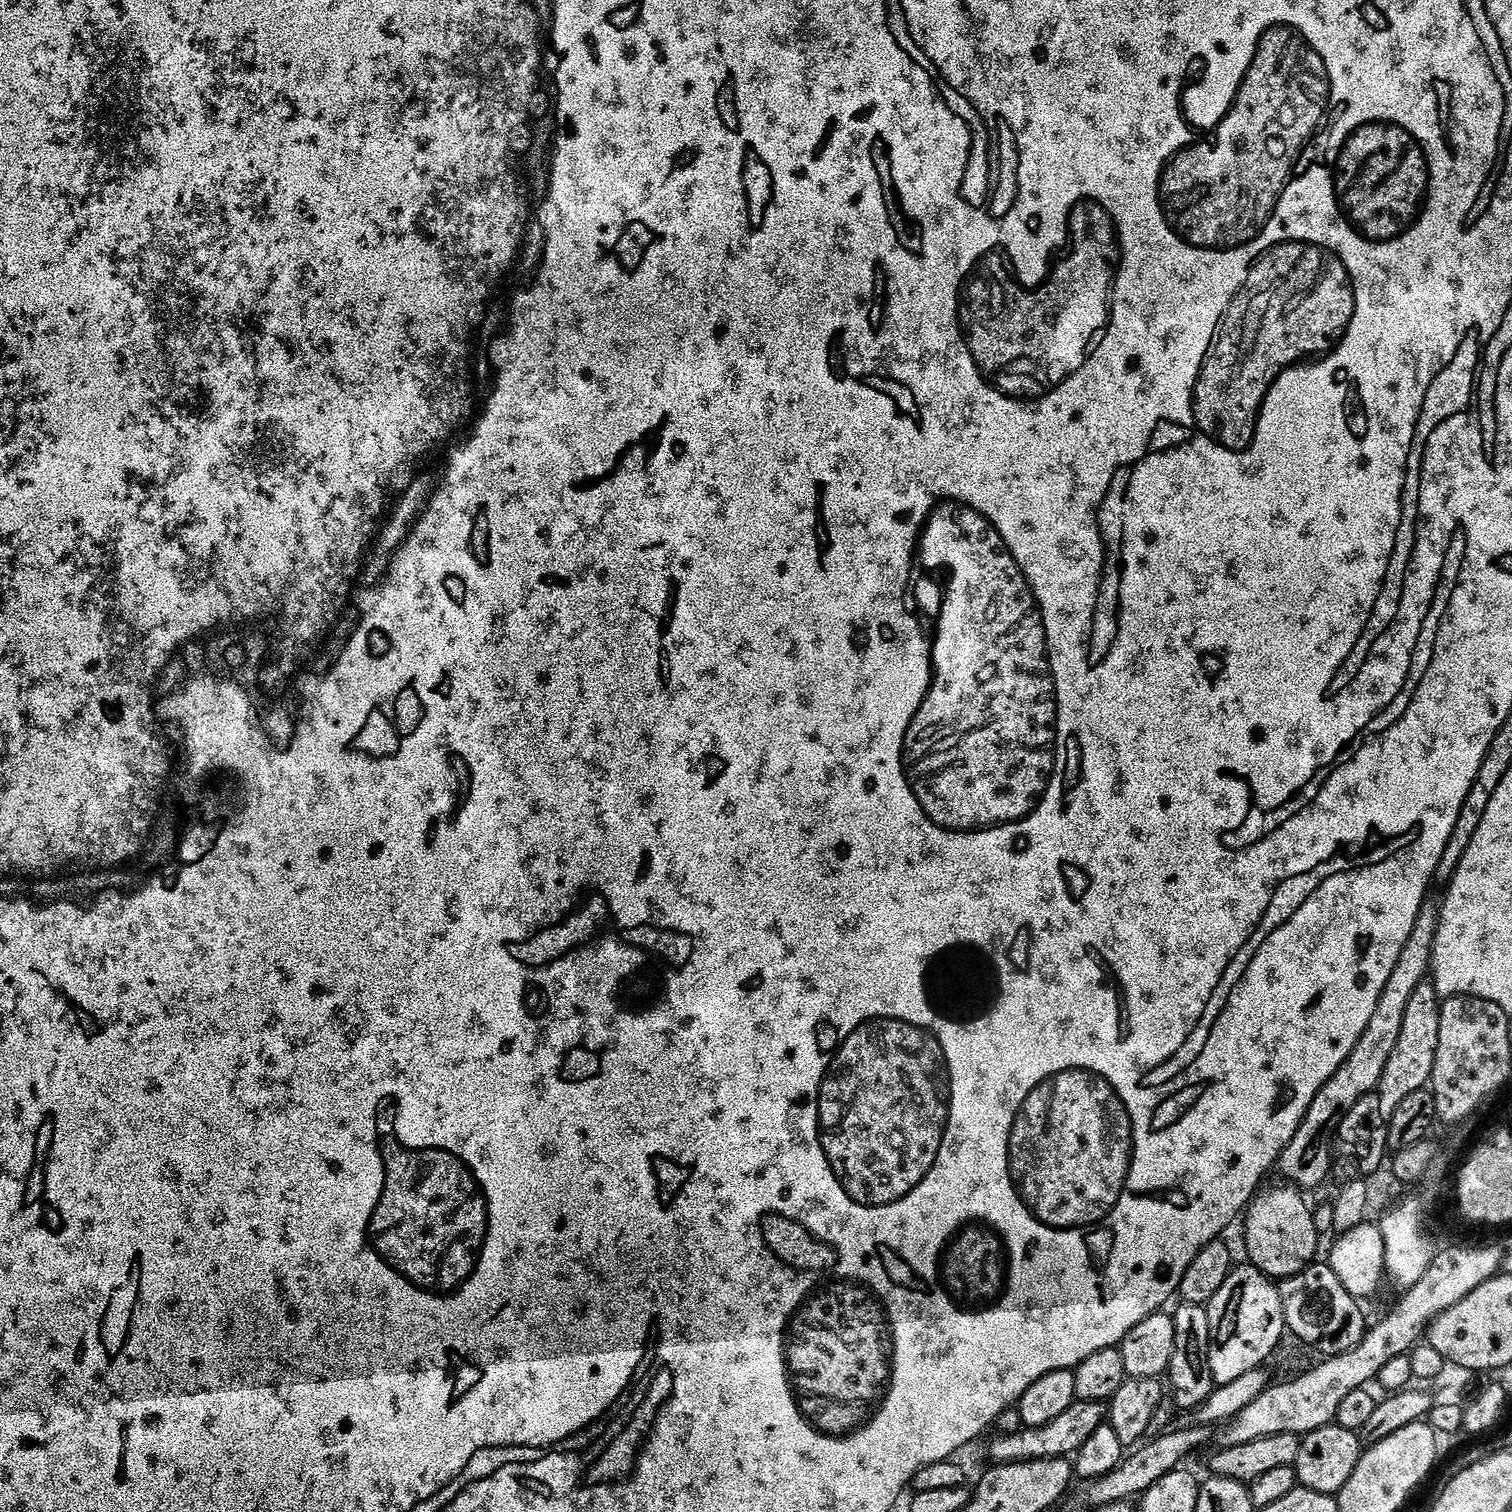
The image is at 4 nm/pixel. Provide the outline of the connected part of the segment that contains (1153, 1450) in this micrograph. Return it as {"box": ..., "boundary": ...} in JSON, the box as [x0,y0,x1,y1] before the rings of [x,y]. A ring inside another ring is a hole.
{"box":[1076,1427,1200,1510],"boundary":[[[1187,1427],[1182,1429],[1181,1432],[1168,1432],[1165,1436],[1154,1437],[1155,1435],[1153,1435],[1151,1438],[1145,1439],[1139,1446],[1133,1447],[1119,1464],[1109,1468],[1104,1475],[1087,1481],[1083,1485],[1084,1489],[1076,1496],[1077,1502],[1085,1504],[1092,1510],[1098,1510],[1107,1504],[1123,1504],[1131,1501],[1131,1496],[1133,1498],[1139,1497],[1154,1482],[1158,1482],[1166,1474],[1177,1471],[1181,1467],[1180,1459],[1187,1452],[1199,1446],[1200,1436],[1196,1433],[1199,1431],[1195,1427]]]}

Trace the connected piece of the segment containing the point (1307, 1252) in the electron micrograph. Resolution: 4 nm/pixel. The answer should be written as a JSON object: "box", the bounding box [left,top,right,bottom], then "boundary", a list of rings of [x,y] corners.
{"box":[1243,1187,1317,1278],"boundary":[[[1265,1187],[1257,1191],[1243,1213],[1244,1248],[1252,1259],[1251,1267],[1269,1278],[1293,1276],[1317,1259],[1316,1224],[1308,1213],[1308,1204],[1295,1187],[1284,1187],[1288,1188]]]}

